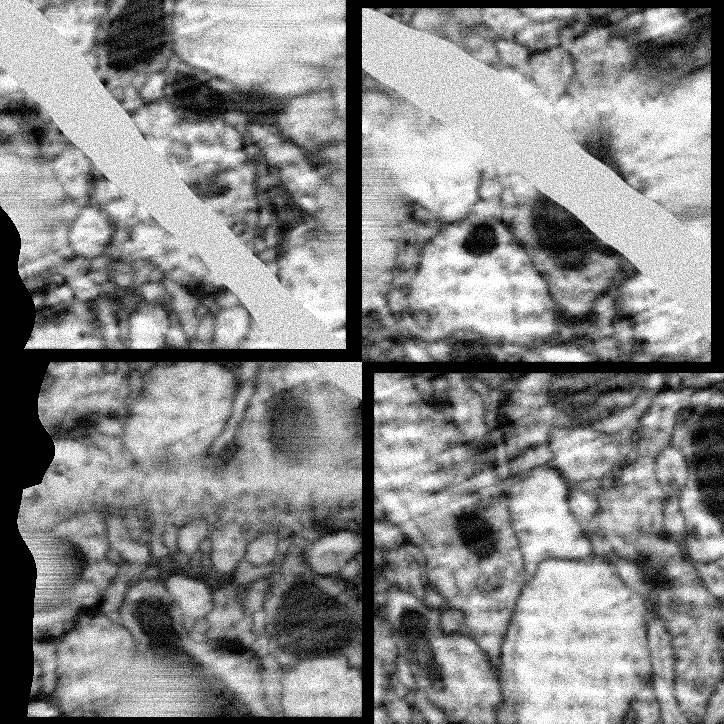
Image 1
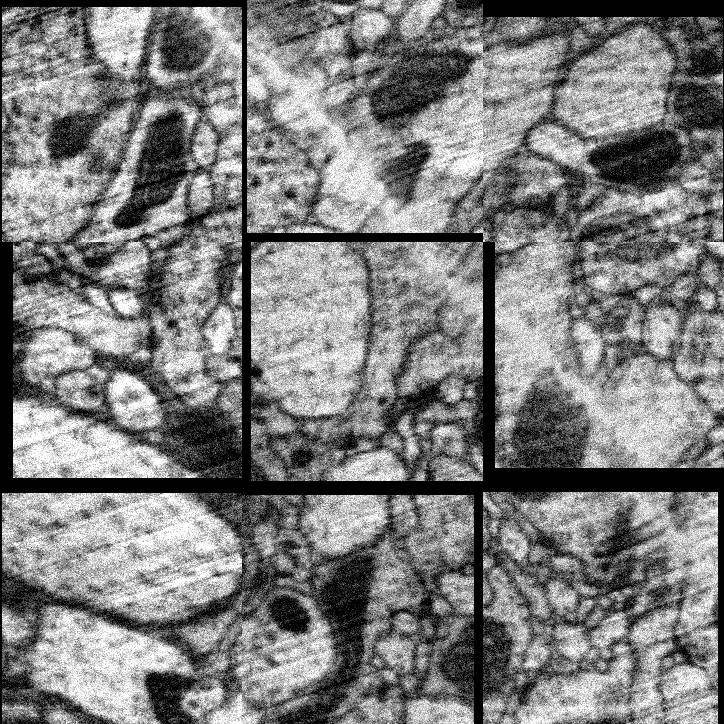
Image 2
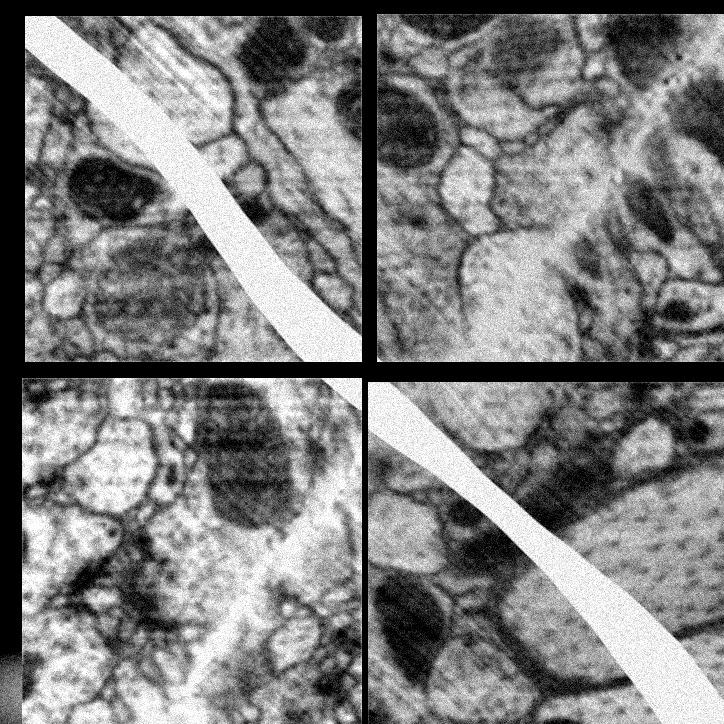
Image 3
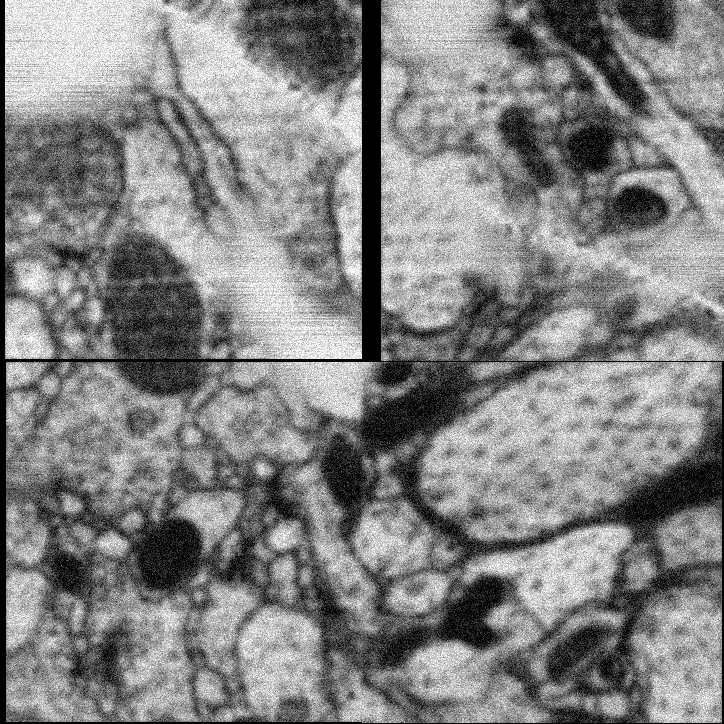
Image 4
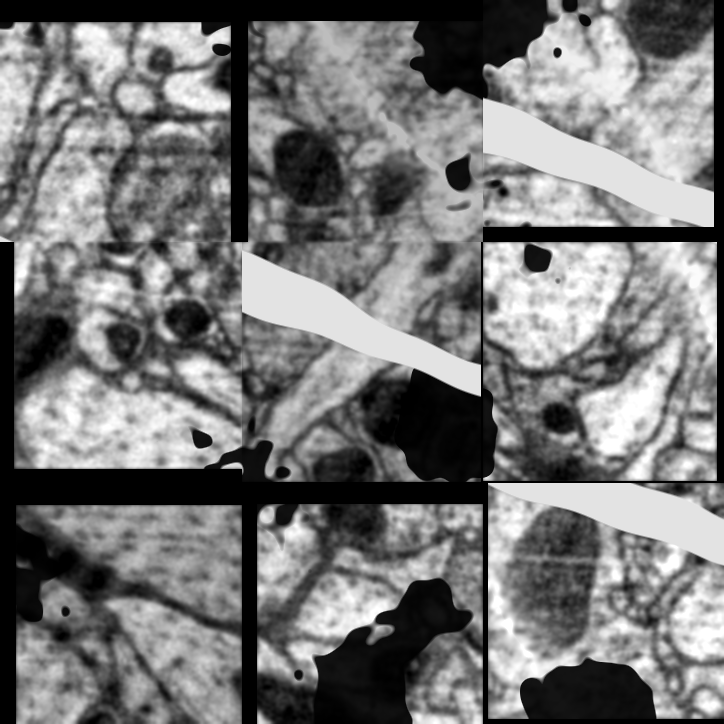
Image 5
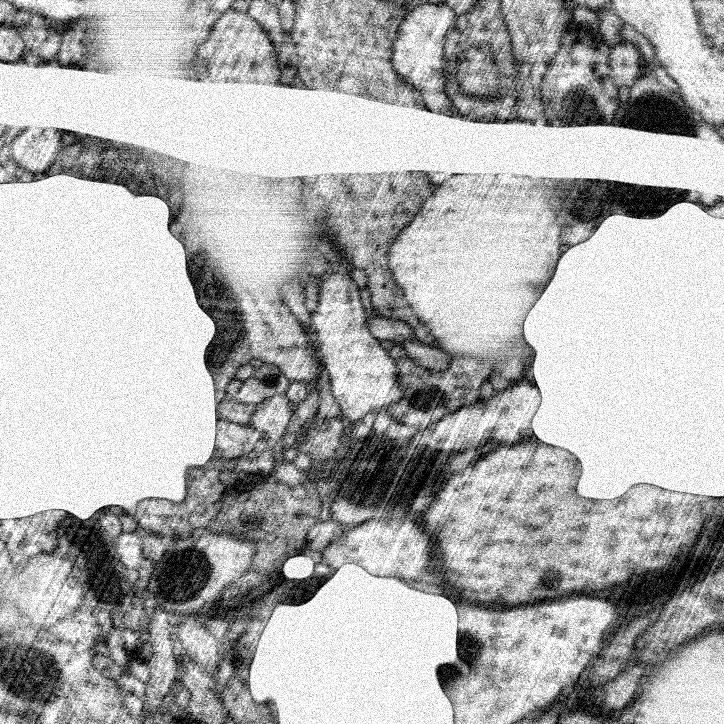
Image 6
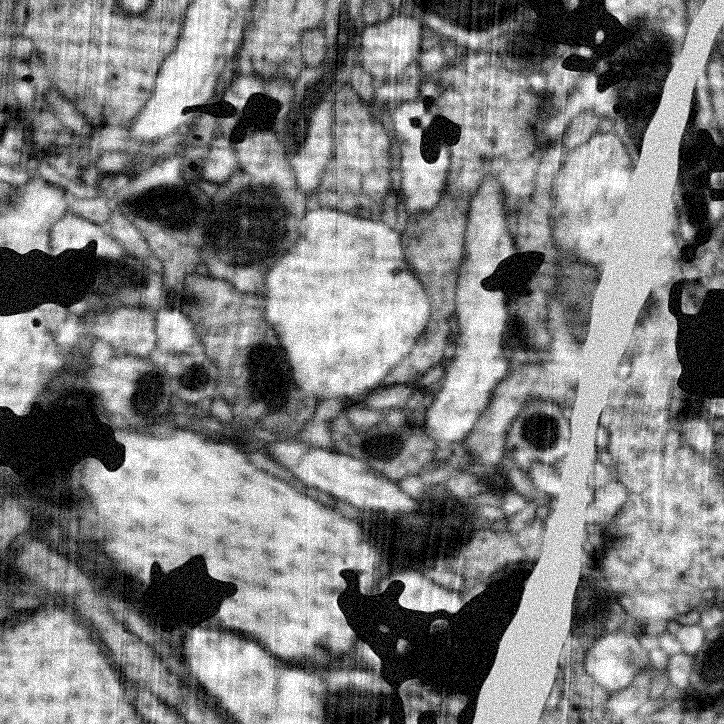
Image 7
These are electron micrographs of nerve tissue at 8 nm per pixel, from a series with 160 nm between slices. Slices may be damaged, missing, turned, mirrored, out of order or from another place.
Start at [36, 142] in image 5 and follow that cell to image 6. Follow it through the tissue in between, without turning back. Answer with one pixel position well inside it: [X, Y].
[259, 9]

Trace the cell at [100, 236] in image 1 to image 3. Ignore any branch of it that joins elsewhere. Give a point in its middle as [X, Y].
[63, 299]

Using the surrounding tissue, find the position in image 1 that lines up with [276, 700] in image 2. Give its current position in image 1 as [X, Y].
[486, 321]

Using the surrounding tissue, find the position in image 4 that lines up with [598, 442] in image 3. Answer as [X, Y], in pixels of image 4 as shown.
[535, 322]

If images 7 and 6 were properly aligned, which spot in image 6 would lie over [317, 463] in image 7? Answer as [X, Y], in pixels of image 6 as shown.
[475, 416]

